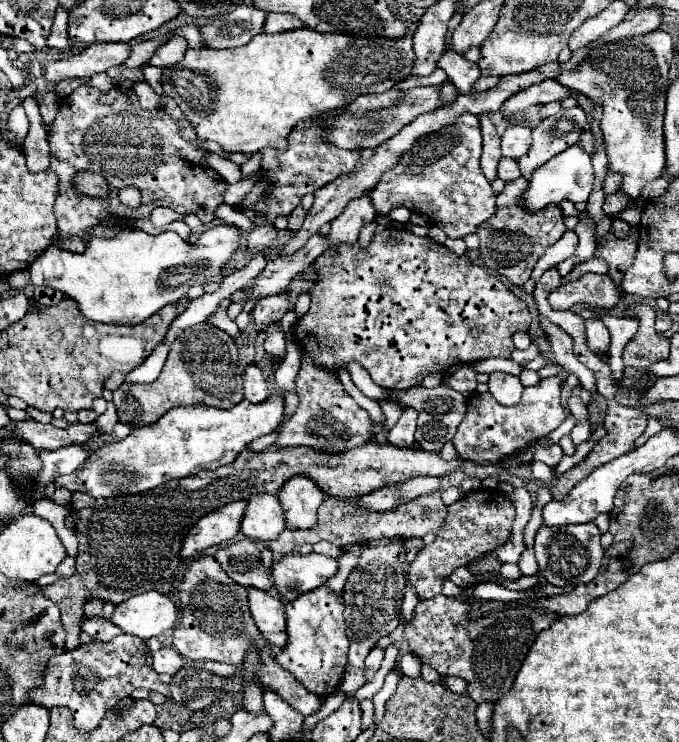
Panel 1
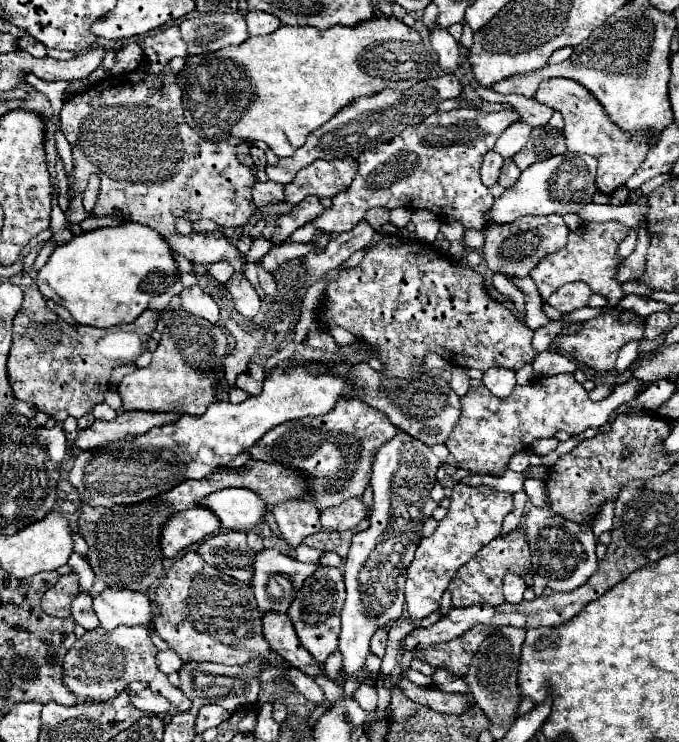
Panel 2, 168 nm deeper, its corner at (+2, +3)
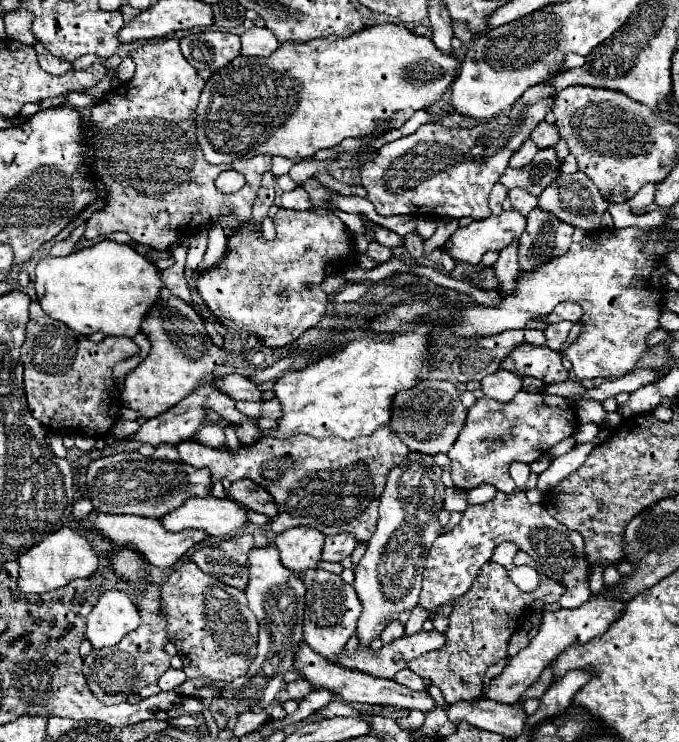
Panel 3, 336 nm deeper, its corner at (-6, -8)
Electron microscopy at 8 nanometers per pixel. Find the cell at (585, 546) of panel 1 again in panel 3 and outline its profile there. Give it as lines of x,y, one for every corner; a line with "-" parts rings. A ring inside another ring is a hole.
516,489
514,493
496,493
492,501
480,505
468,505
462,521
434,541
426,557
420,593
420,605
428,609
430,619
440,605
454,601
470,589
480,567
490,561
492,551
504,541
510,541
520,551
528,553
532,559
536,559
536,569
540,573
560,581
566,587
566,593
560,597
560,605
564,609
580,607
590,599
584,539
576,531
570,531
562,523
552,519
552,515
548,515
542,505
532,505
526,499
526,493

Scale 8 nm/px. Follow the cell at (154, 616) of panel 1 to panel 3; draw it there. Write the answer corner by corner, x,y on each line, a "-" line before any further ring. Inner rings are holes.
104,591
86,617
84,639
88,639
94,649
112,647
138,625
140,615
132,599
122,591

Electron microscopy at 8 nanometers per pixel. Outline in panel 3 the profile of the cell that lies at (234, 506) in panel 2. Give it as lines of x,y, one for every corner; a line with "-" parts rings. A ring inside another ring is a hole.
214,495
206,497
190,497
180,507
172,509
170,513
158,519
168,531
182,531
182,529
200,529
208,535
236,535
248,523
246,511
230,501
218,499

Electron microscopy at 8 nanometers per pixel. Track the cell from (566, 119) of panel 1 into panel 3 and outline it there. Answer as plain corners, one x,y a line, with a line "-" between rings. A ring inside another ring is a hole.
540,149
528,167
522,167
522,169
508,167
500,177
500,183
508,191
520,187
532,193
534,197
538,197
556,179
558,171
560,171
560,163
556,159
556,151

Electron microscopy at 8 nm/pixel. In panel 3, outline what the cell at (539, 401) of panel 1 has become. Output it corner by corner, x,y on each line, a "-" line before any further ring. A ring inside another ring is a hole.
518,391
508,403
500,403
490,397
482,397
468,409
468,419
458,435
458,441
448,451
452,483
458,489
470,491
482,483
494,485
502,493
516,491
508,467
512,461
532,463
560,439
570,437
578,427
576,411
564,397

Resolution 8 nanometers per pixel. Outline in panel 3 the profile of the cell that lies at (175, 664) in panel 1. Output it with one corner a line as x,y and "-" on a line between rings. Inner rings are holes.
168,669
160,679
158,679
158,685
162,691
170,691
178,685
182,685
186,681
186,673
184,671
178,671
178,669

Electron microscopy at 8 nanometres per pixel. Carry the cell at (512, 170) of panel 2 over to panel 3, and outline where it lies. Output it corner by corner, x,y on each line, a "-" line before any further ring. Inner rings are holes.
520,189
510,191
508,197
510,197
514,209
516,209
518,213
522,213
522,215
528,215
528,213
536,207
536,203
538,203
538,199
536,199
534,195
528,195
528,191
520,191

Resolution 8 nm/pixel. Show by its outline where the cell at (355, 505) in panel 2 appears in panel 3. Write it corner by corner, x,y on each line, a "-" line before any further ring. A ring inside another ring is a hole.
336,535
332,539
326,539
322,559
328,563
342,563
344,557
352,555
354,547
356,547
356,541
352,539
352,535

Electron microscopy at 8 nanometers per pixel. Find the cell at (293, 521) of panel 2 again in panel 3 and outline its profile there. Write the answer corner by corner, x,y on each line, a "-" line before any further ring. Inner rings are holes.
294,527
274,539
280,551
282,565
292,573
300,575
308,569
316,569
324,545
324,535
312,527

